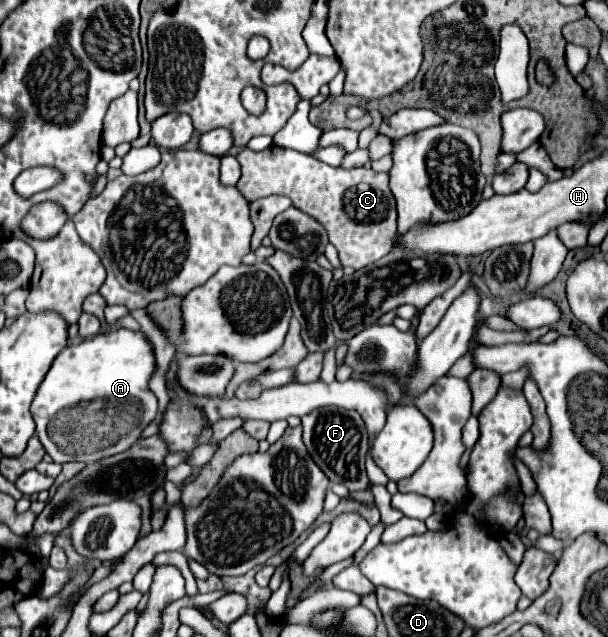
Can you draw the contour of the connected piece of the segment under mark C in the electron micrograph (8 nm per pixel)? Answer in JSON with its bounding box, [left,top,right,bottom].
[237,146,397,270]

